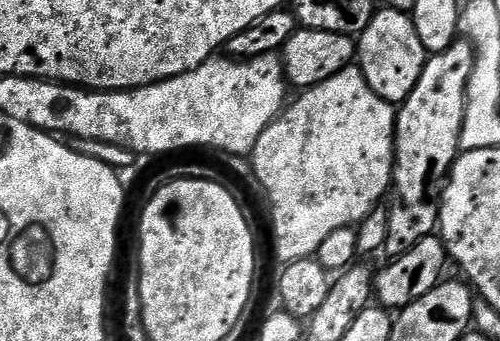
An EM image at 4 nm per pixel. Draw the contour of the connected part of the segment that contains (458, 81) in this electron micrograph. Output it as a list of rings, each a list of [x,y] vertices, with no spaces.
[[[458,39],[446,51],[431,54],[418,83],[414,83],[414,91],[410,91],[407,99],[400,102],[396,114],[396,160],[392,166],[392,187],[390,200],[386,208],[390,215],[390,232],[386,235],[383,252],[389,258],[400,257],[414,243],[422,243],[422,239],[433,236],[440,223],[440,196],[444,194],[444,185],[448,182],[448,173],[456,158],[460,156],[460,136],[462,123],[466,119],[466,95],[468,80],[474,71],[476,53],[472,44],[466,39]]]

